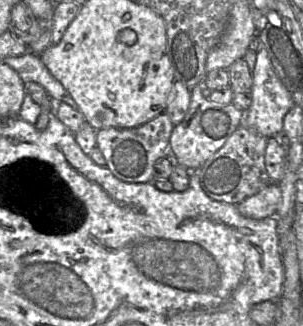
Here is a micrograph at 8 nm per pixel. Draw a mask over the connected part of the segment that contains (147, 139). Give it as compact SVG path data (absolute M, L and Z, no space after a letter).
M166 113L135 128L105 128L96 130L97 147L106 160L106 167L120 180L127 183L151 183L154 181L154 165L162 157L170 155L170 137L174 125Z

